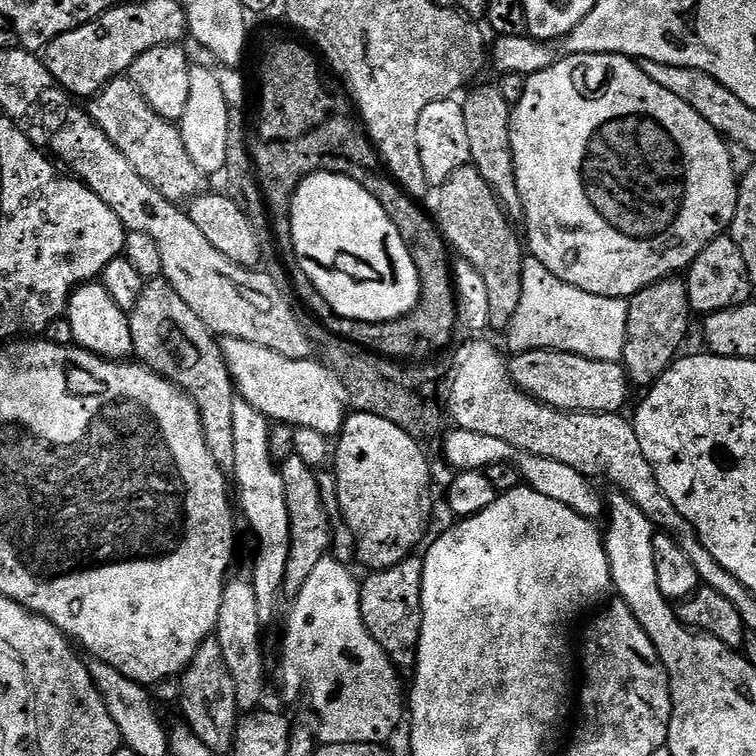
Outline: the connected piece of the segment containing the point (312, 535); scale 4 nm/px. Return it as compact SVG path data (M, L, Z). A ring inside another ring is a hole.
M295 454L279 461L278 467L288 511L286 527L292 535L292 541L286 545L288 561L285 564L282 588L285 593L295 594L302 586L306 586L306 578L314 574L314 566L318 566L318 562L322 562L329 555L328 547L332 544L332 536L328 533L330 521L326 508L322 506L314 469L301 456Z

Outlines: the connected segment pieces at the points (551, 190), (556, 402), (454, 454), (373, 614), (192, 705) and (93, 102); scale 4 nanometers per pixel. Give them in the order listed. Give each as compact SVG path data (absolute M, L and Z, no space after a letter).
M574 54L573 56L561 55L555 64L552 64L546 70L535 72L533 76L527 77L524 81L524 89L520 95L520 99L515 101L512 108L512 121L510 122L510 146L514 156L514 174L518 184L518 194L522 200L524 214L522 223L524 223L523 235L526 237L526 248L530 253L531 259L542 262L542 266L546 266L546 270L550 270L550 274L557 276L562 282L566 282L570 286L574 286L578 290L586 290L586 294L594 294L602 298L618 298L623 300L638 294L642 289L664 280L668 277L675 277L677 274L683 273L692 263L694 258L698 258L698 254L702 254L702 250L717 236L727 233L732 226L734 218L734 210L738 202L738 168L732 165L732 152L729 141L720 135L718 130L714 130L714 126L710 126L710 122L706 122L706 118L702 118L702 114L698 114L698 110L694 110L691 106L686 106L686 102L682 102L682 98L677 98L674 94L670 94L670 90L665 90L663 86L658 86L658 82L654 82L654 78L650 78L640 69L639 63L631 56L619 56L618 54Z
M539 348L529 352L517 352L508 360L508 373L513 383L527 396L549 404L563 412L614 412L619 413L620 408L628 400L630 383L624 365L614 360L591 360L578 354L569 352L556 352L552 348Z
M456 428L444 440L444 456L456 470L482 470L491 464L514 461L521 481L538 494L546 494L546 498L554 498L554 502L570 506L570 510L582 514L590 521L595 521L596 516L605 515L605 501L602 496L600 500L599 494L592 489L593 481L589 477L574 470L574 466L566 466L566 462L554 462L554 458L542 458L529 452L517 452L509 444L502 442L502 438L490 438L490 434L474 434L470 430Z
M413 554L394 566L373 571L360 584L362 622L388 660L400 670L411 669L416 662L416 647L422 626L420 591L423 573L423 559Z
M209 638L200 643L192 661L188 663L182 675L180 683L180 712L184 715L183 723L192 729L193 734L202 741L214 754L220 752L231 753L234 748L234 731L238 719L236 707L236 695L234 694L234 682L226 670L226 662L222 662L222 646L214 638Z
M117 78L105 85L100 92L87 101L86 115L95 122L110 140L138 170L138 178L146 178L162 198L171 204L183 205L196 196L206 192L210 184L209 177L194 166L190 154L186 154L186 146L182 143L182 134L173 121L162 118L142 98L142 94L132 85L131 79Z

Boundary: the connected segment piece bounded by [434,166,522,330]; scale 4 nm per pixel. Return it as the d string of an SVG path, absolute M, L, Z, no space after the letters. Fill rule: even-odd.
M465 166L454 170L454 174L450 174L450 178L446 178L446 182L439 185L438 192L440 201L436 204L434 219L440 233L459 259L470 262L470 266L474 266L474 270L482 274L490 300L489 325L493 329L507 329L512 323L512 315L516 313L522 292L521 237L512 233L512 222L508 213L490 190L490 186L486 186L486 180L482 178L482 174L478 174L476 168Z

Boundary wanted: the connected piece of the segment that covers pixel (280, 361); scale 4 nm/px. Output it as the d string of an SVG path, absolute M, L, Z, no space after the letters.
M238 338L221 339L218 345L239 399L254 406L269 421L288 424L294 429L309 428L329 438L344 427L346 396L340 377L327 364L316 358L291 360L274 350L266 350L266 346Z

